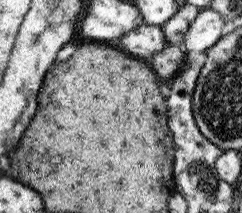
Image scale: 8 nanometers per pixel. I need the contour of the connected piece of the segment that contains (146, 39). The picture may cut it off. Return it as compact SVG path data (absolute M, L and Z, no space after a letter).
M141 24L120 38L120 48L128 50L134 56L150 58L167 46L167 40L161 27Z

